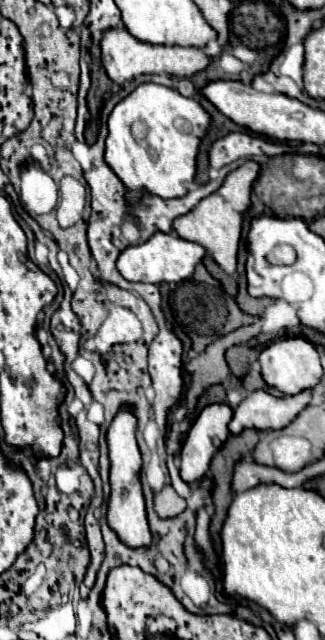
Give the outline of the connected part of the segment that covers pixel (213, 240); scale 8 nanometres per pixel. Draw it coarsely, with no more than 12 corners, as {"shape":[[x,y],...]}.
{"shape":[[252,160],[174,220],[226,274],[236,272],[242,212],[260,168]]}

